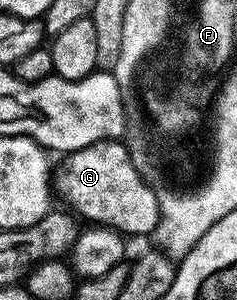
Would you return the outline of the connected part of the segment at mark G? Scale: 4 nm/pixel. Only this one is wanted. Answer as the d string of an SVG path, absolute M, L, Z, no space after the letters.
M121 141L97 142L88 148L74 150L61 161L62 167L59 170L57 167L52 182L57 197L59 194L75 215L83 219L86 217L90 224L109 226L123 236L153 235L158 227L158 198L154 188L146 184L136 172Z

